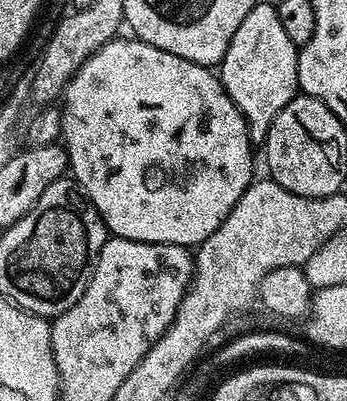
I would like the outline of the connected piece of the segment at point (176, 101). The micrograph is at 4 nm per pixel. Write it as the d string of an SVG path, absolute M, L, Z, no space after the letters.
M136 38L121 39L109 40L97 52L92 52L87 62L83 62L76 74L69 79L69 85L63 89L65 104L60 105L60 139L69 156L68 171L71 176L73 172L72 179L83 189L85 199L101 215L101 221L105 223L106 229L112 235L122 236L128 240L133 239L135 242L174 244L192 249L194 246L201 245L213 233L213 229L218 228L225 221L227 214L231 214L235 202L243 198L250 181L254 179L253 151L255 148L249 138L249 127L245 124L243 114L235 106L235 102L231 102L231 98L226 94L220 79L214 73L212 76L209 73L212 71L206 65L187 62L187 58L167 54L167 50L159 50Z

